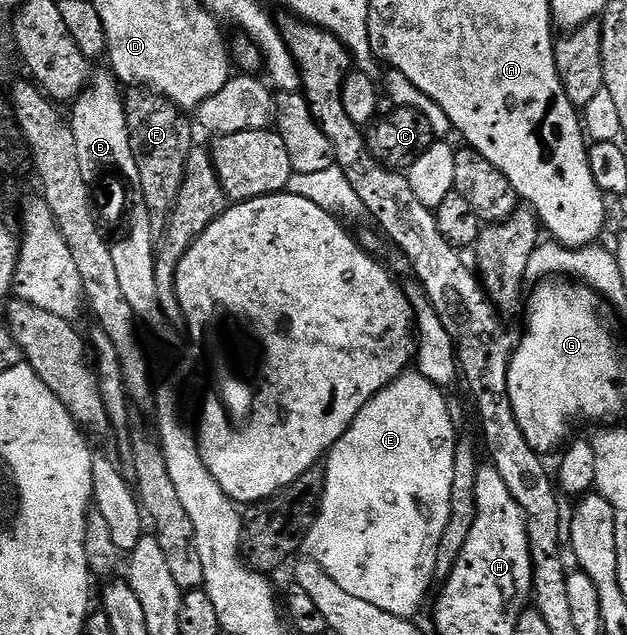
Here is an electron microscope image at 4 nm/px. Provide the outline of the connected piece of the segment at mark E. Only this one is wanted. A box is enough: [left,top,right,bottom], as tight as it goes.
[305,371,455,618]

